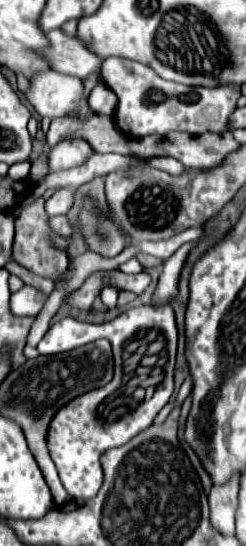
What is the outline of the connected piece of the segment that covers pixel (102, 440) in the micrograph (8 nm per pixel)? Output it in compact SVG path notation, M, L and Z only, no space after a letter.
M170 304L138 306L106 324L88 324L74 318L64 318L52 324L52 328L38 344L38 352L40 355L52 356L90 344L98 338L106 338L112 344L116 362L114 382L108 382L98 390L80 394L78 398L62 406L50 420L46 434L50 458L58 468L66 492L72 498L82 500L94 498L102 486L100 456L108 448L122 446L136 434L146 430L174 392L172 354L176 354L178 330Z

